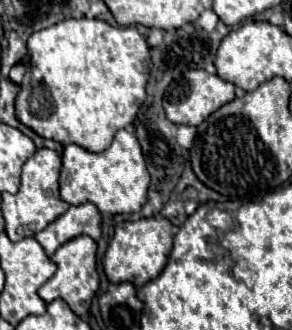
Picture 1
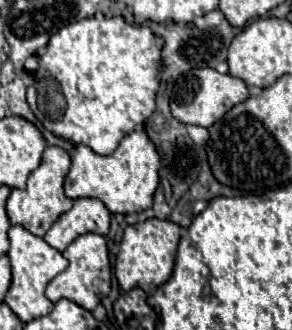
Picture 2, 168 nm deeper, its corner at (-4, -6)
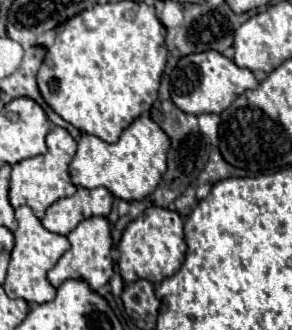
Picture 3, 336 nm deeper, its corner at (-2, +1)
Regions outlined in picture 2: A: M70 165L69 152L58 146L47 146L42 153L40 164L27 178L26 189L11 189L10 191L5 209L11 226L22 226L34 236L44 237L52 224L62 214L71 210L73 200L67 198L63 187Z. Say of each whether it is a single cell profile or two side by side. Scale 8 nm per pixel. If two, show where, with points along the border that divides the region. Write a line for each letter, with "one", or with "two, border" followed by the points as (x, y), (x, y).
A: one

